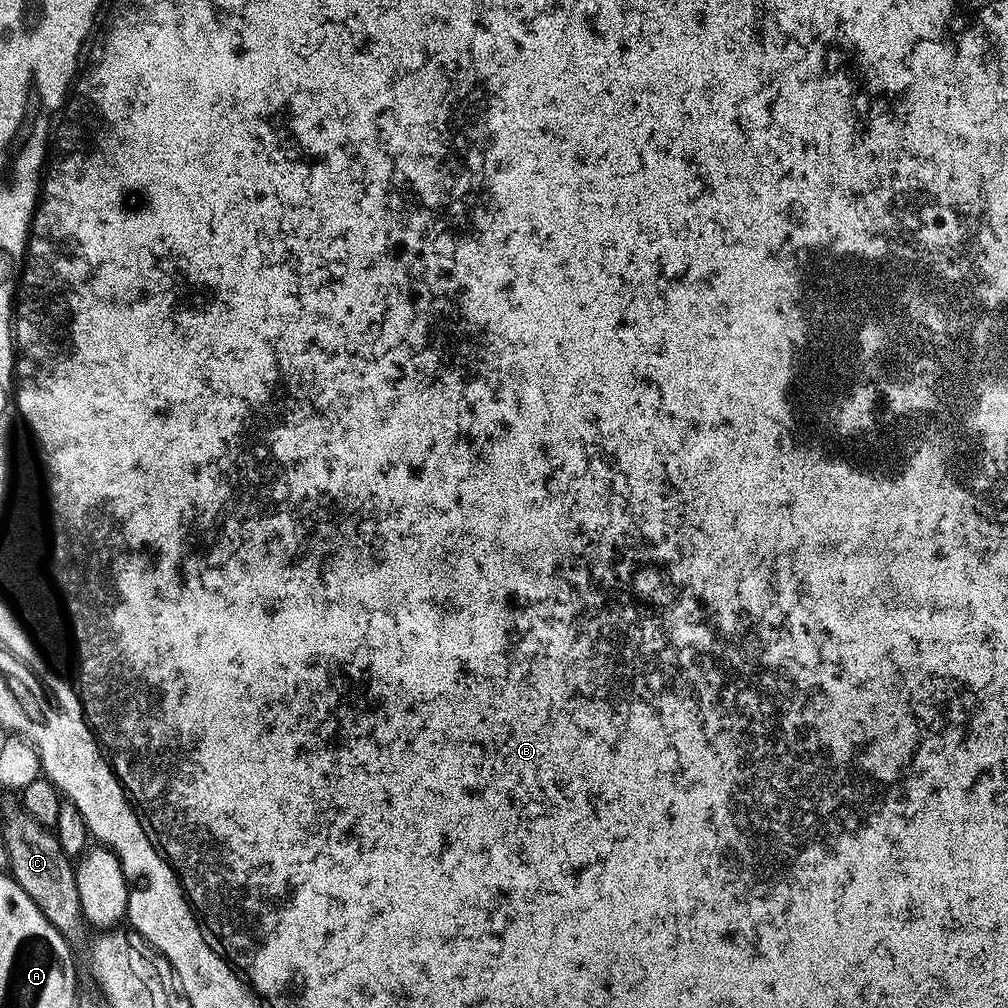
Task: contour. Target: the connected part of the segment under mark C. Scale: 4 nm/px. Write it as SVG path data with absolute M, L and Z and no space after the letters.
M22 810L8 812L4 816L4 832L2 838L6 842L8 855L7 871L12 879L30 894L30 902L42 910L42 914L62 934L62 938L73 949L85 947L84 928L86 921L78 902L78 886L76 885L76 869L73 861L65 855L62 846L56 840L55 831L42 827L30 814Z

